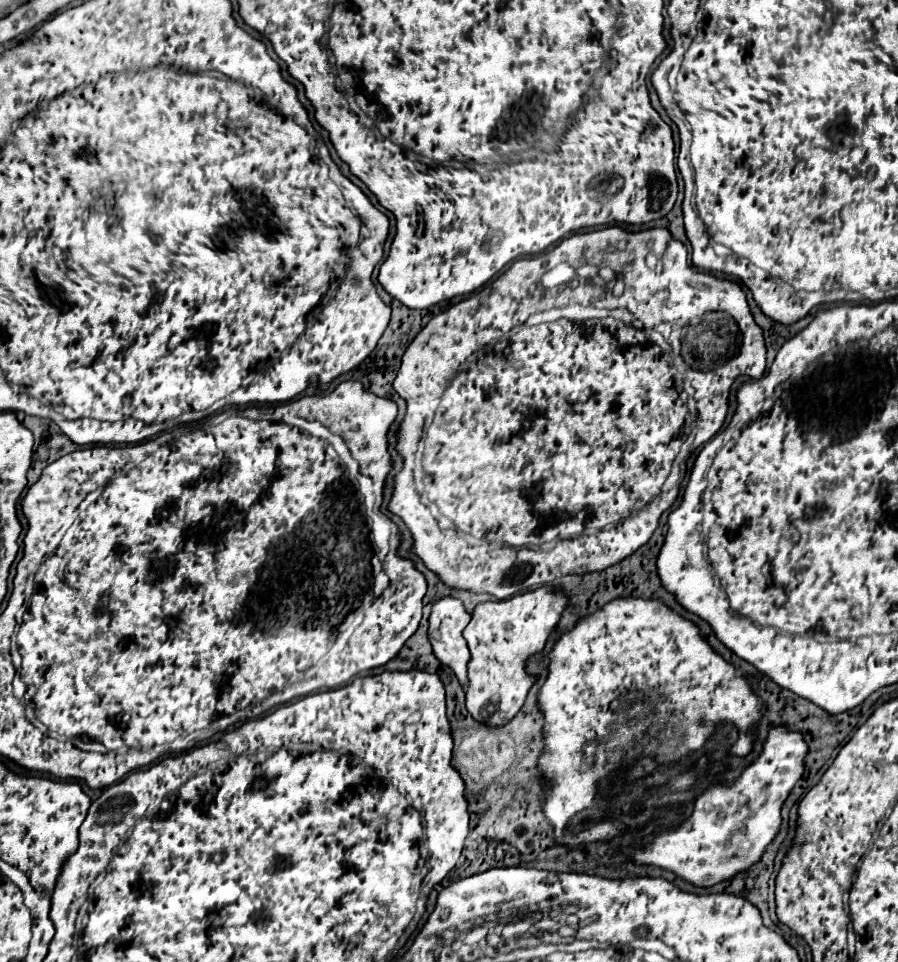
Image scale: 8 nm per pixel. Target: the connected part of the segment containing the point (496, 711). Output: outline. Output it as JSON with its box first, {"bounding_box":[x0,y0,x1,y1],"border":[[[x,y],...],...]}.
{"bounding_box":[464,587,568,727],"border":[[[540,587],[504,601],[488,601],[474,607],[472,621],[464,631],[470,647],[464,693],[466,709],[476,721],[500,727],[520,711],[528,691],[536,683],[536,675],[526,671],[526,661],[546,647],[546,641],[566,607],[568,597],[556,587]]]}

